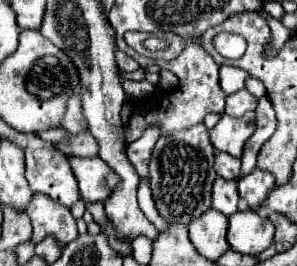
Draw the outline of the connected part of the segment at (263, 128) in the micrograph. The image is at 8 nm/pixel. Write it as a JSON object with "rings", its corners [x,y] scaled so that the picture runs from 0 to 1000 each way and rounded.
{"rings":[[[882,361],[862,406],[862,496],[848,504],[848,519],[835,526],[828,556],[822,556],[822,586],[815,586],[815,662],[842,654],[862,632],[862,586],[875,549],[923,504],[929,489],[929,429],[916,406],[916,383]]]}

